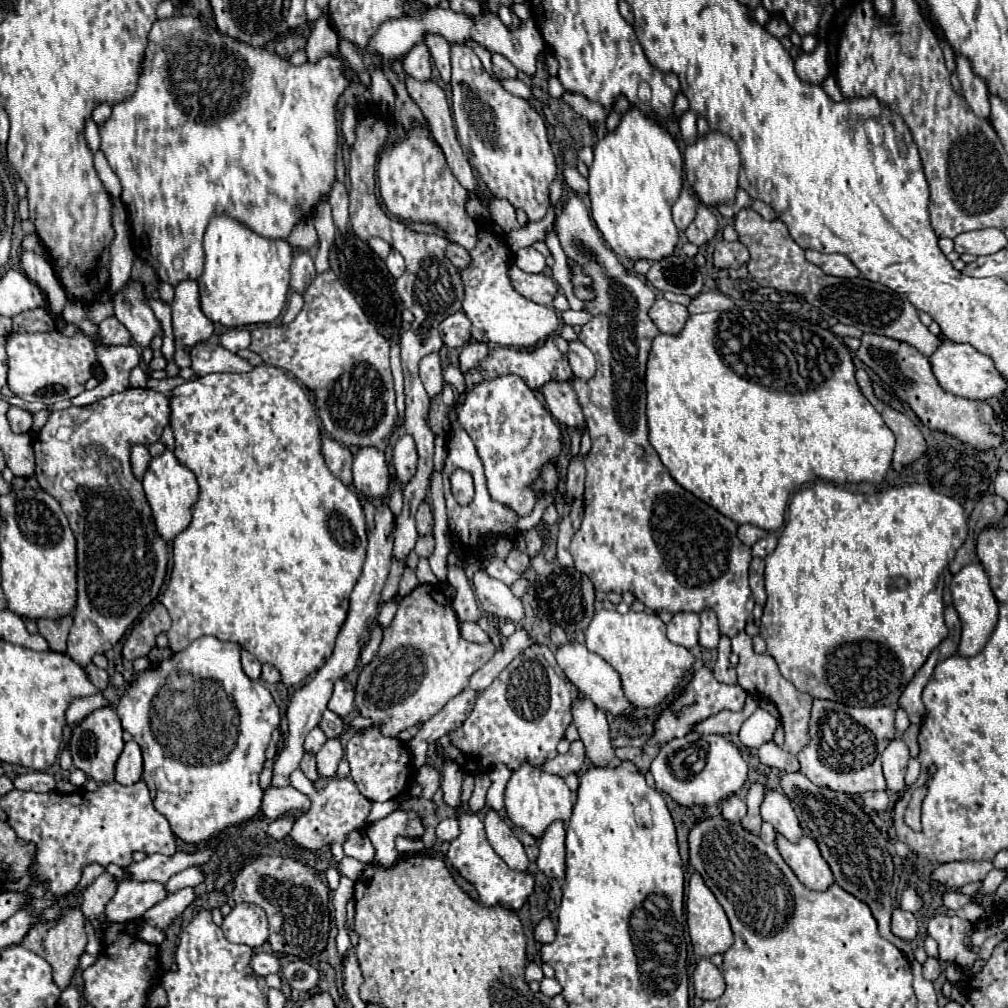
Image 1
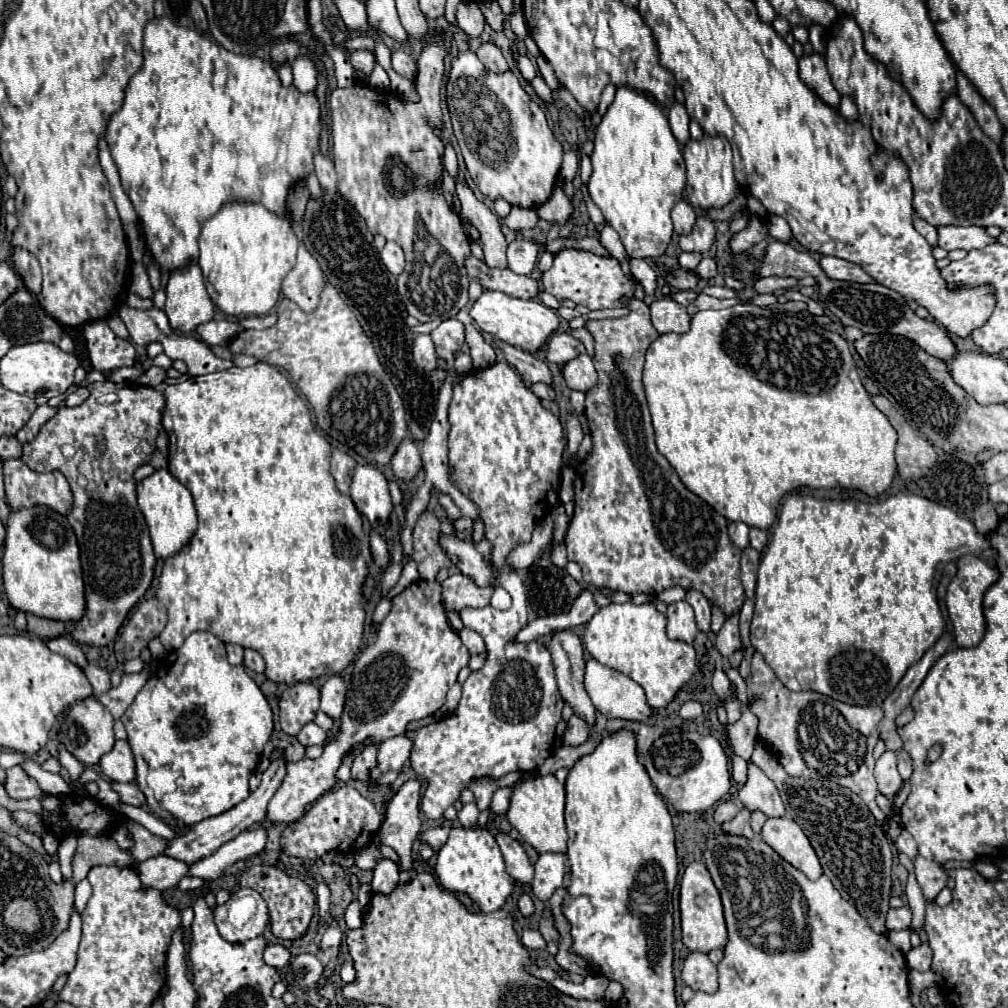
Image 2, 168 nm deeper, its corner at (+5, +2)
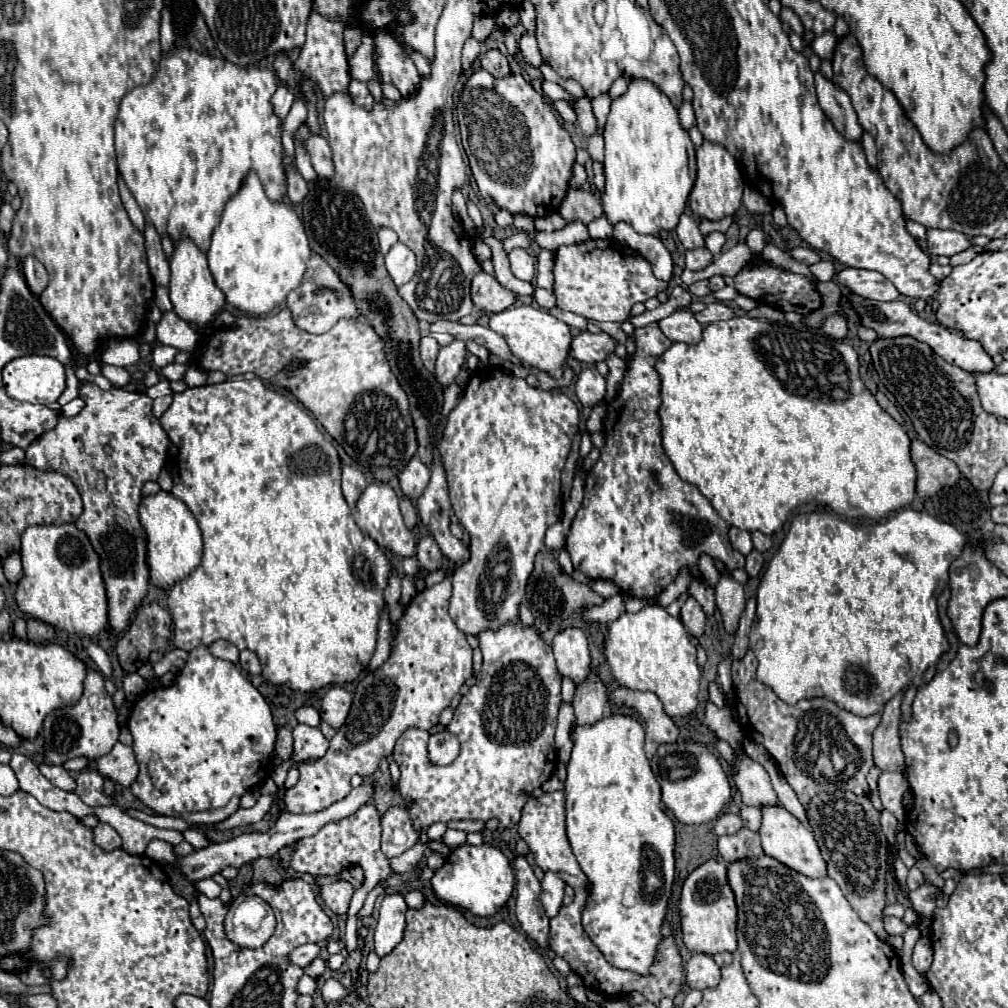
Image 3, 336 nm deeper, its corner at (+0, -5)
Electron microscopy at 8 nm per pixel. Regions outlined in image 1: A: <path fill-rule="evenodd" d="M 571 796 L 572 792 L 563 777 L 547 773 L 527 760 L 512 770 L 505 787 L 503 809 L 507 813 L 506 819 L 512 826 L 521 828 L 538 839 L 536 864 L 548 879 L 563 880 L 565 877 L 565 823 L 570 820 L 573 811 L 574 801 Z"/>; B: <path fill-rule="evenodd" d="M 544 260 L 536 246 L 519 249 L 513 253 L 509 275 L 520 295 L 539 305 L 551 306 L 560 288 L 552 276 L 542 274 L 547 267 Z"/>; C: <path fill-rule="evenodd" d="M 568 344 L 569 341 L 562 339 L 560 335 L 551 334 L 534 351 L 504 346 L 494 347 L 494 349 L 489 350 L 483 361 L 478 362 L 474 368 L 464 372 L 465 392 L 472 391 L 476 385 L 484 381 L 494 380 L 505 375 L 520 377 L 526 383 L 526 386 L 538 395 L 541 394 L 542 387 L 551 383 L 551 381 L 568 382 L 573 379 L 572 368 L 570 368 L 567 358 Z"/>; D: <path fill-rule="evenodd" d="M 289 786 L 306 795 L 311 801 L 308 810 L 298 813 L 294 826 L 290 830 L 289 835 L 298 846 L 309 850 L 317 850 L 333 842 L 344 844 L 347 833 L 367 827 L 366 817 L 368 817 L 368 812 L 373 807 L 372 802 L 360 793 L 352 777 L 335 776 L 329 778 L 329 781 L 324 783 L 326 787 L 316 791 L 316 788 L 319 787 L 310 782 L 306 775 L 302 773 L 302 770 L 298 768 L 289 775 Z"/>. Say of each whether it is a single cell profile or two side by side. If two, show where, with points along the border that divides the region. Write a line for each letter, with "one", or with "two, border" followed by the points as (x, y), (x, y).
A: two, border (564, 823), (560, 819), (553, 820), (537, 838)
B: two, border (513, 264), (529, 273), (541, 273)
C: one
D: one

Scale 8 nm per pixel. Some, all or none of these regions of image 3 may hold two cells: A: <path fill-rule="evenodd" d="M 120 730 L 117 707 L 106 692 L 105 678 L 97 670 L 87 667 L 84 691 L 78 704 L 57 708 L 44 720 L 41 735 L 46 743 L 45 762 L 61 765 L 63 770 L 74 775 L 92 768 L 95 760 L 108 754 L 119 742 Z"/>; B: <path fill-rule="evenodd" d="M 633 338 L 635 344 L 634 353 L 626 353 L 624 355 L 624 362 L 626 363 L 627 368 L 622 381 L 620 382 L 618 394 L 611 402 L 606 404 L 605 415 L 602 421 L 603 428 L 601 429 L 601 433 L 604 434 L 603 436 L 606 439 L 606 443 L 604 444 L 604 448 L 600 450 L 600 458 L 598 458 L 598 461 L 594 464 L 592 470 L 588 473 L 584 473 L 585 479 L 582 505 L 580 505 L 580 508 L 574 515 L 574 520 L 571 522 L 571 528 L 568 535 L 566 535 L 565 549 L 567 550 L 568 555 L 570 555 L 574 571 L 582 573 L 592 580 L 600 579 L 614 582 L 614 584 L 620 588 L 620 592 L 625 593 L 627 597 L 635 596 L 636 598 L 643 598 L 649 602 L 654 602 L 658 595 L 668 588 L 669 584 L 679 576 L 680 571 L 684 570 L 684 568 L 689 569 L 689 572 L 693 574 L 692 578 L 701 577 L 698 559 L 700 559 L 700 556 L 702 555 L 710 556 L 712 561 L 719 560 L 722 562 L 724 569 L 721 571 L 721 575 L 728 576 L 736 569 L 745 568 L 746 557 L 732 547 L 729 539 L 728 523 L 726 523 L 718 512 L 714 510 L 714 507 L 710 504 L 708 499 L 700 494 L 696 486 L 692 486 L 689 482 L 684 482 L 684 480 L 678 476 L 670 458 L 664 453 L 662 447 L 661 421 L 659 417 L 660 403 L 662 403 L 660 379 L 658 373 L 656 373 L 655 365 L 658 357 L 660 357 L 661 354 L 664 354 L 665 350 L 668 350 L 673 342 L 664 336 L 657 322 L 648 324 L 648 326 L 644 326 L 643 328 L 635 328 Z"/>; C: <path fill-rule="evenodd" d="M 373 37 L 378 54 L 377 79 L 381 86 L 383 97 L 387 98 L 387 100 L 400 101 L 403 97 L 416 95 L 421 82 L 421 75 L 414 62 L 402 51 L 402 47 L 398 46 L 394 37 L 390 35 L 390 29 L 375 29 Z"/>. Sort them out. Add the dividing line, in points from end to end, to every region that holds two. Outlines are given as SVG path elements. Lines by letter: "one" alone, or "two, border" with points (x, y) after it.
A: two, border (93, 762), (87, 757), (72, 757), (60, 764)
B: one
C: two, border (378, 77), (392, 84), (403, 96)

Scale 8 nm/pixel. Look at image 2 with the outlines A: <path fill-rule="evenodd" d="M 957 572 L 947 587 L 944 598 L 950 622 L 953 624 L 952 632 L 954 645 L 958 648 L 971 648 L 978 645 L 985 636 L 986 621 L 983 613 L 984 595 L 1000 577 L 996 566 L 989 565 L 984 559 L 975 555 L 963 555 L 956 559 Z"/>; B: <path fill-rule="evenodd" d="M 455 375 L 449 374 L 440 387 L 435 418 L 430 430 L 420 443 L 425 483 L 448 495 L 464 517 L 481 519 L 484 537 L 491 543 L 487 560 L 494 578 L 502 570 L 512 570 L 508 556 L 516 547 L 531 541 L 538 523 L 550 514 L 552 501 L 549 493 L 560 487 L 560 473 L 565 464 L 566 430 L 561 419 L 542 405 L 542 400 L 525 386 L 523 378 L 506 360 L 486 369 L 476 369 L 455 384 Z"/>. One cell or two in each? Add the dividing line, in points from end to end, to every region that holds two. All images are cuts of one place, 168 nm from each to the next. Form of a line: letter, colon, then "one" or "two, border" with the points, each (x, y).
A: one
B: two, border (454, 383), (447, 407), (449, 426), (447, 435), (447, 476), (473, 503), (480, 518)

